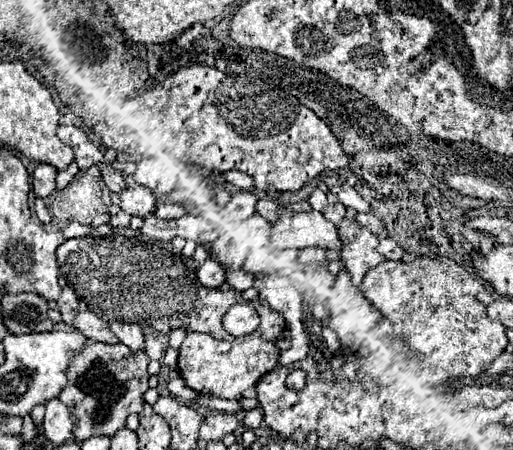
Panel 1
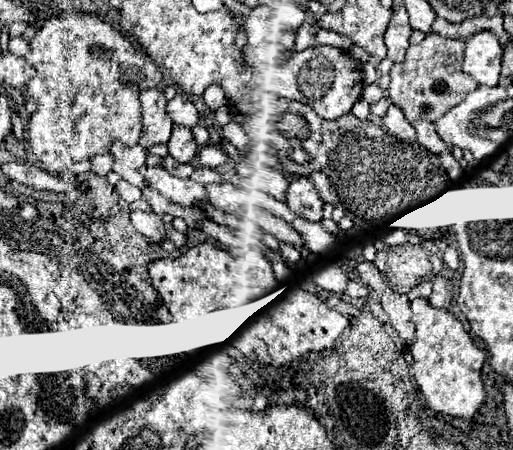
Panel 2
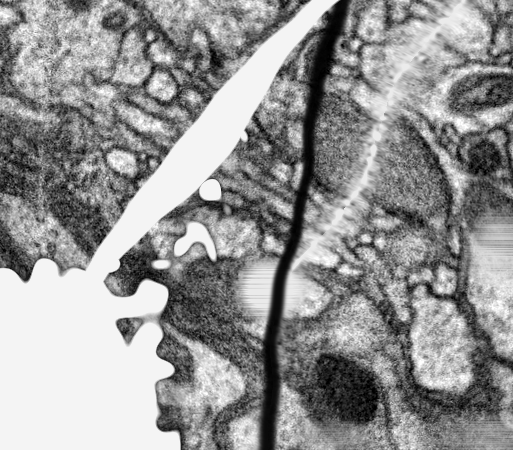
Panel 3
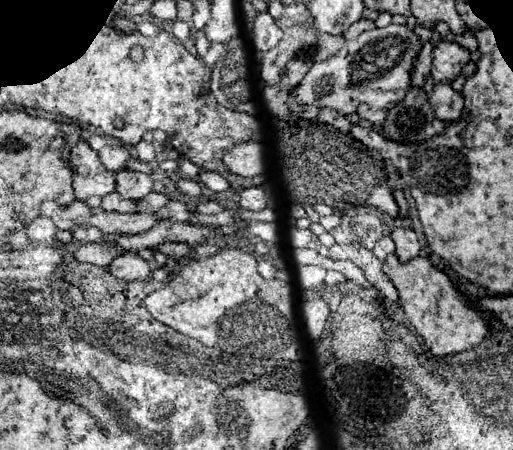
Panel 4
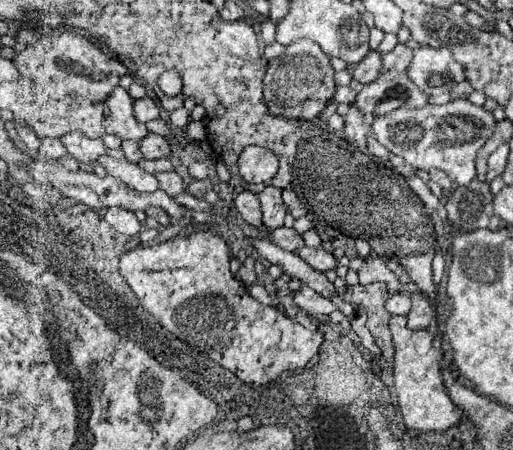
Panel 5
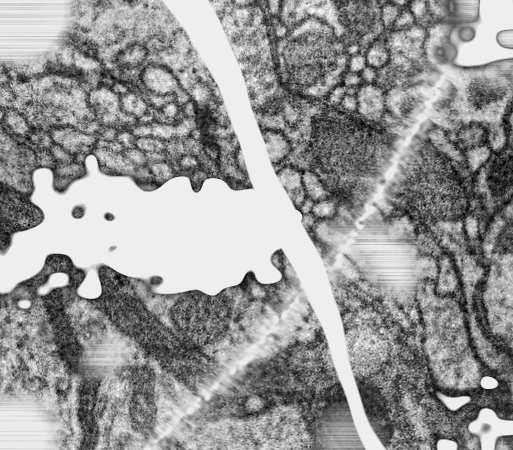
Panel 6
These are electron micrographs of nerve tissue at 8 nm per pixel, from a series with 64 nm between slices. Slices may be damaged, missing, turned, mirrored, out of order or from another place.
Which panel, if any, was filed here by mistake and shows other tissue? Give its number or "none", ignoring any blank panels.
none

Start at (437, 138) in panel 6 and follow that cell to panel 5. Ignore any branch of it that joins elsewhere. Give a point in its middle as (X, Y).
(419, 188)

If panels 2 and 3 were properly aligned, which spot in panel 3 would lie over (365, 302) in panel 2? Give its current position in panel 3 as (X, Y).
(359, 282)

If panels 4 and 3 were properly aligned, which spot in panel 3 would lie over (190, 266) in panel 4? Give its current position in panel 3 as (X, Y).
(202, 208)

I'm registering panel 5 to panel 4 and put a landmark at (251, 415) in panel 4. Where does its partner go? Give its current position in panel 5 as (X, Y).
(162, 402)

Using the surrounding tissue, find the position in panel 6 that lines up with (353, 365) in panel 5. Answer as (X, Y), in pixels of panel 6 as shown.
(379, 332)

